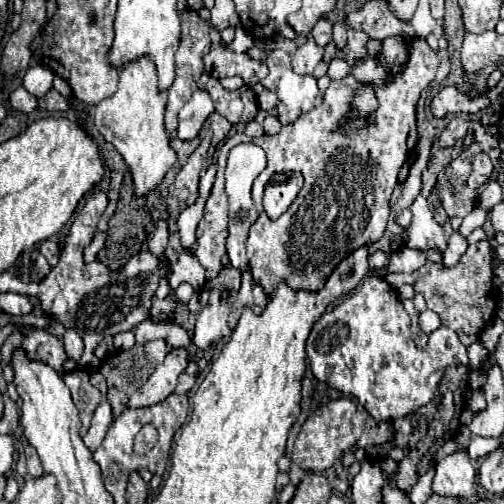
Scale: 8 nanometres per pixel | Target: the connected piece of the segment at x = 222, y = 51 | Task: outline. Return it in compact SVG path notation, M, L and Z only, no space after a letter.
M225 46L213 48L207 56L211 58L211 64L207 64L207 72L215 78L241 76L247 86L255 86L267 74L267 68L265 68L263 60L253 60L245 52L235 54L235 52L227 50Z

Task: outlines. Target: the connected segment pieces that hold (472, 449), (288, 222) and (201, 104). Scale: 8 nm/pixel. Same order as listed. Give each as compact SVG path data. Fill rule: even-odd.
M475 436L469 444L469 456L473 460L479 460L479 458L485 458L487 454L491 454L499 444L503 442L503 438L481 438L481 436Z
M423 38L407 40L407 44L409 62L401 74L391 76L389 86L375 86L379 108L373 114L371 126L363 130L355 130L353 124L337 126L341 116L351 110L349 102L359 86L353 76L347 76L333 80L325 90L323 104L303 114L293 124L283 126L279 134L263 134L251 140L265 150L267 168L255 178L253 198L259 218L249 228L247 254L251 272L255 272L255 280L263 284L267 294L275 290L279 280L287 280L295 290L319 290L347 252L383 236L389 218L389 198L398 183L399 171L417 146L415 104L421 92L429 88L439 66L435 50L431 50ZM287 170L303 172L303 190L285 214L277 220L267 220L261 208L263 188L275 172Z
M197 88L197 90L193 92L191 100L189 100L189 102L181 108L181 112L179 112L177 136L179 136L181 140L193 140L193 138L199 134L199 130L201 130L203 122L207 120L207 116L209 116L213 110L215 110L215 108L213 108L213 100L211 100L209 92Z

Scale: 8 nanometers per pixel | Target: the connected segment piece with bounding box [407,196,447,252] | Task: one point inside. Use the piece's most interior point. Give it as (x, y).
(424, 231)

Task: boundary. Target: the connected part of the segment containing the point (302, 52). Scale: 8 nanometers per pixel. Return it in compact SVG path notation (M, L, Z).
M309 36L307 42L299 46L293 56L293 70L297 74L311 74L321 60L323 60L323 48L317 46L315 40Z

